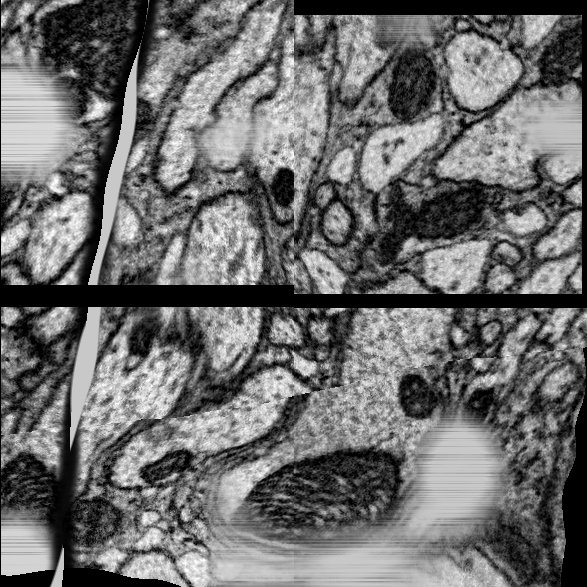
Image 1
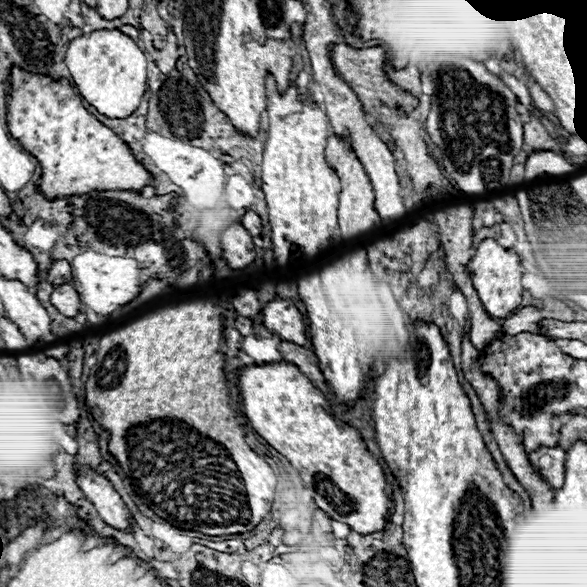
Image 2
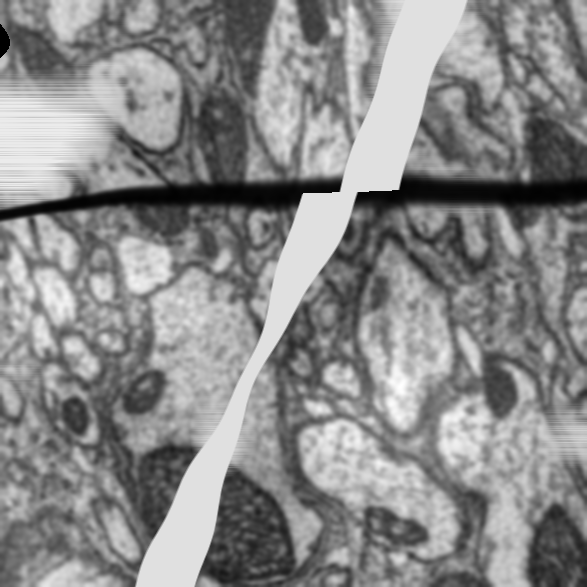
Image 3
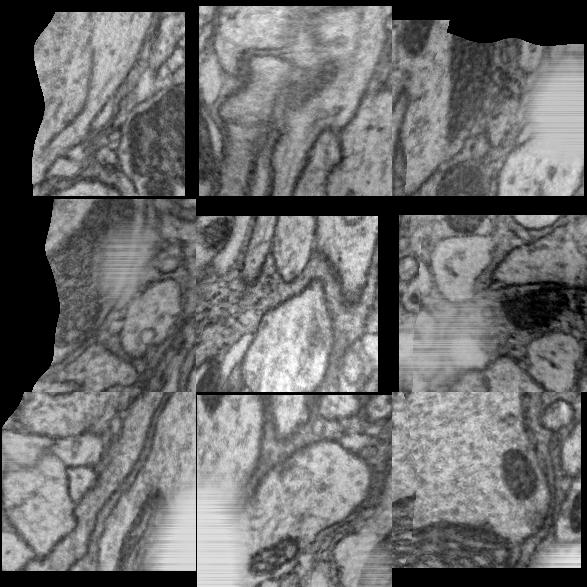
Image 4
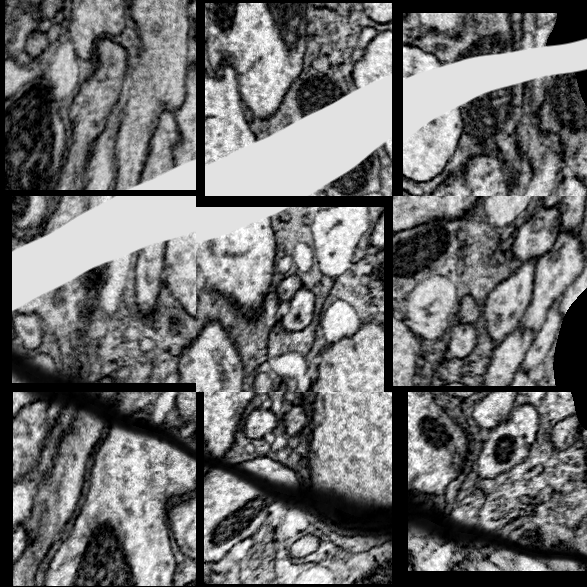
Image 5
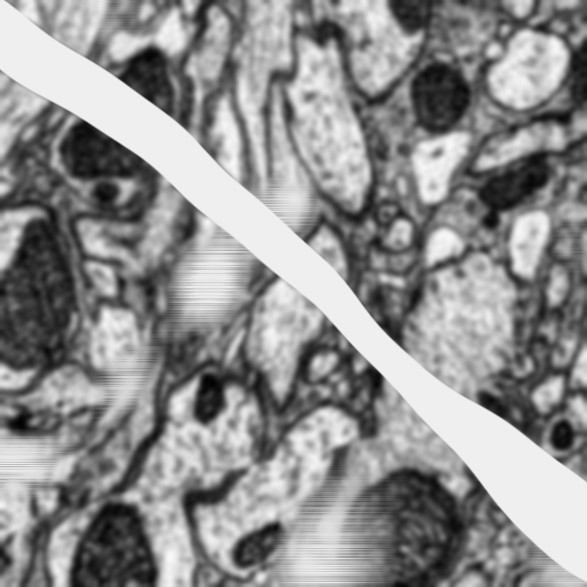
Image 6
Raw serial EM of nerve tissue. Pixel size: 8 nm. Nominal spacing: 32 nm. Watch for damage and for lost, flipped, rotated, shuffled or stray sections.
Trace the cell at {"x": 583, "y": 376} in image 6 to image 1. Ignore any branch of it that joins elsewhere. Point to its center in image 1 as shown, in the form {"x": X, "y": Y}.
{"x": 553, "y": 329}

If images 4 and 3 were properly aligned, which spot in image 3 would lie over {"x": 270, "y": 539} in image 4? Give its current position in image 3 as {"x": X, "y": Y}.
{"x": 405, "y": 511}

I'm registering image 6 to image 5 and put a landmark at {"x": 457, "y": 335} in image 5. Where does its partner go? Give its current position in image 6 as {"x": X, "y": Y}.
{"x": 556, "y": 276}

